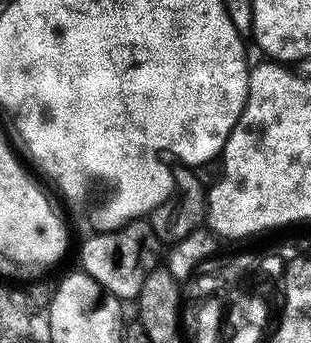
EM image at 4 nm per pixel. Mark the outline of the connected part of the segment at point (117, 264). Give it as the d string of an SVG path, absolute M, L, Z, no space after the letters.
M135 219L115 231L94 231L82 243L81 270L93 277L109 295L123 301L137 300L144 277L159 266L160 241L146 219Z

